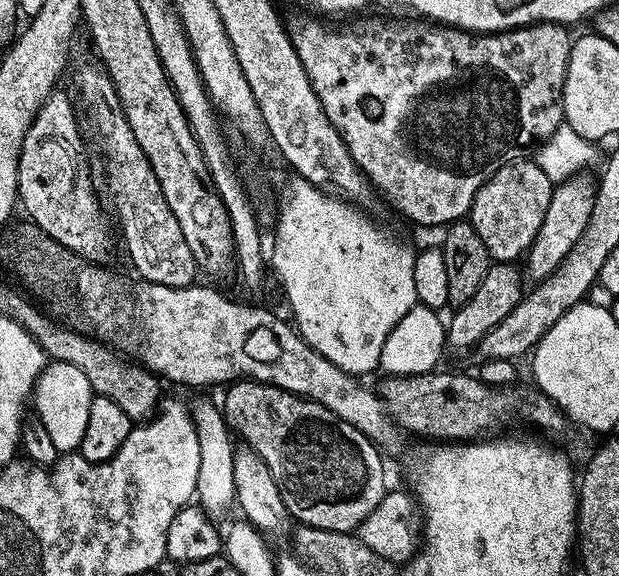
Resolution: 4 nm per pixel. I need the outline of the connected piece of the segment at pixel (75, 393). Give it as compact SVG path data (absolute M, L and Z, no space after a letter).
M50 362L45 370L41 372L41 377L37 381L35 388L35 403L37 399L36 418L46 427L50 439L54 441L55 449L61 455L71 455L81 450L83 433L87 433L87 421L91 417L91 405L95 394L91 383L85 379L82 369L76 368L69 363Z

